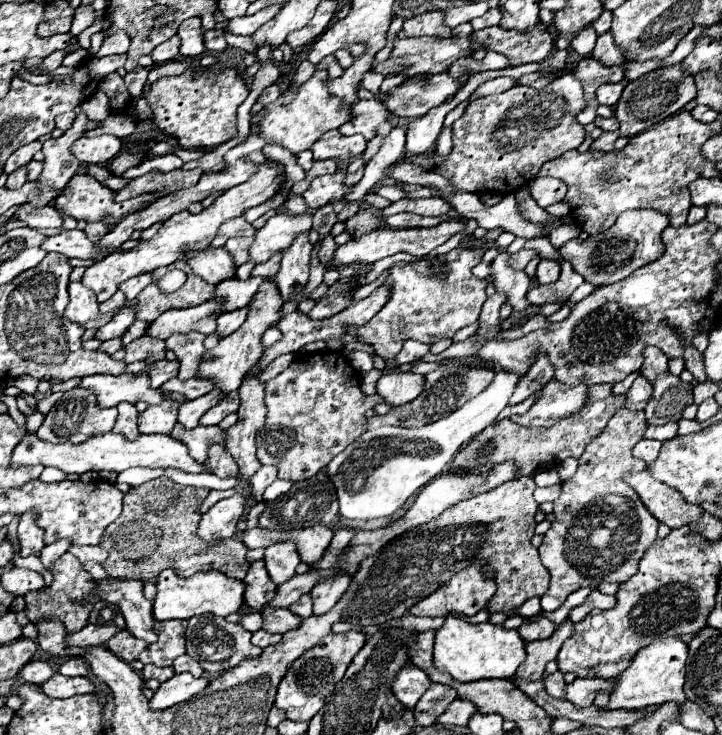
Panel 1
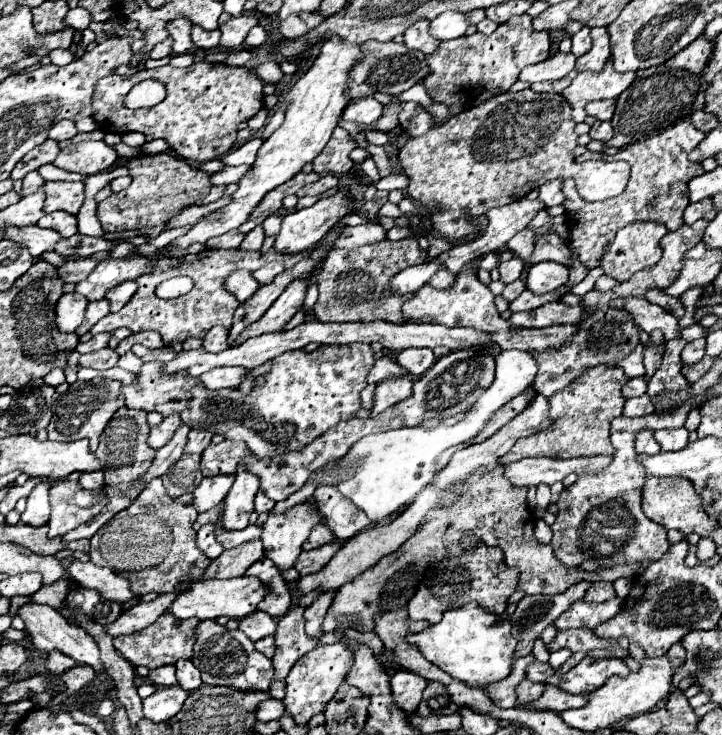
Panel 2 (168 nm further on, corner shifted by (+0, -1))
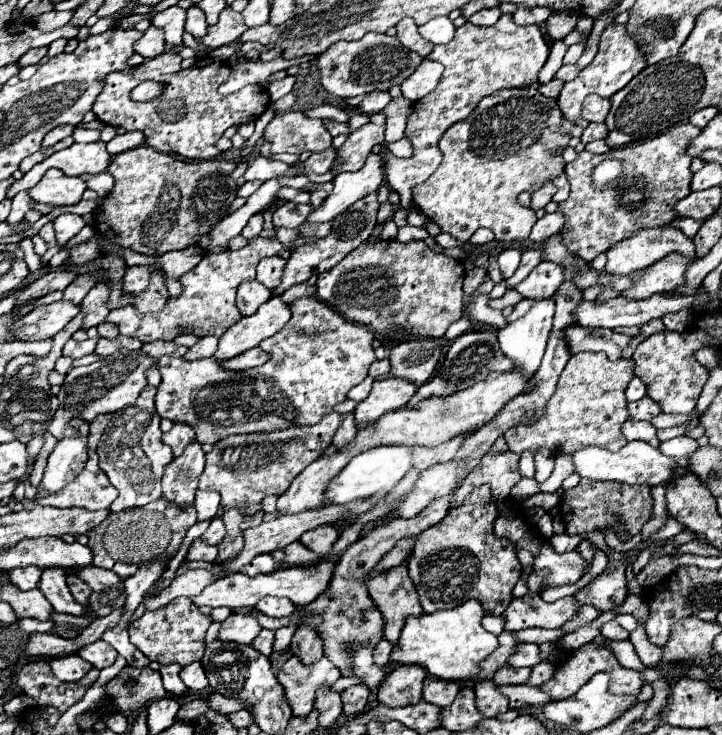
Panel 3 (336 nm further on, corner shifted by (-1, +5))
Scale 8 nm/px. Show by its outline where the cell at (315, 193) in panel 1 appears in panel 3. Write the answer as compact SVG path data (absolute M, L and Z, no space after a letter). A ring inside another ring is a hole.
M283 202L275 212L273 212L273 226L289 226L297 228L301 220L311 212L311 204L295 204L295 202Z

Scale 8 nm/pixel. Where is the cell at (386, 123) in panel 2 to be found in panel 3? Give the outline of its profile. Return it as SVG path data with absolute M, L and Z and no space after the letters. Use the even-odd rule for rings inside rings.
M367 122L359 130L351 132L347 142L341 146L341 150L337 150L337 154L343 156L343 164L333 168L333 170L335 172L359 170L365 164L367 156L371 154L373 146L383 142L383 134L385 134L385 126L379 126L373 122Z

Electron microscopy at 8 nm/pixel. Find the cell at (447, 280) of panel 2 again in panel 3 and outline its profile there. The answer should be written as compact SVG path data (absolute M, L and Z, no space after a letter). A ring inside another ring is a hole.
M375 240L375 242L363 242L359 248L349 252L337 266L321 274L317 278L317 298L335 312L339 312L343 318L357 324L365 326L377 324L377 328L385 328L385 324L393 320L393 324L405 324L405 328L413 328L413 332L417 332L419 336L441 338L447 332L449 324L461 318L463 276L465 276L465 266L461 260L439 254L431 250L425 242L413 240L401 244L397 240L389 242Z

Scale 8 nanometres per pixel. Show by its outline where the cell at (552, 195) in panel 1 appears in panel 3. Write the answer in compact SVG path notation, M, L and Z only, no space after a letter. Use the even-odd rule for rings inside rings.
M567 174L557 176L557 178L553 180L553 184L557 186L557 192L555 192L555 196L553 196L553 202L563 202L563 200L567 200L567 196L569 196L569 180L567 180Z

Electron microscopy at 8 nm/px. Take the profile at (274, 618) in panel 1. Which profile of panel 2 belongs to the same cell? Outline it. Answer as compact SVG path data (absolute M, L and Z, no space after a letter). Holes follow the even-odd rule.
M254 612L254 614L250 614L250 616L240 620L238 630L242 630L252 642L256 642L256 640L260 640L264 636L274 634L276 620L270 618L268 614L264 614L264 612Z

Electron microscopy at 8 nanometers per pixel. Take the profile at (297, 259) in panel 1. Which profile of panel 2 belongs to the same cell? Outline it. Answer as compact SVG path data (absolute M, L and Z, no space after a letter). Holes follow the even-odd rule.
M306 280L292 282L292 286L288 286L284 290L284 294L268 308L268 312L262 318L258 318L252 326L248 326L248 330L244 330L240 334L240 338L236 338L234 346L246 342L248 338L254 338L254 336L260 336L260 334L266 334L266 332L282 330L290 322L290 318L302 308L306 286L308 286Z

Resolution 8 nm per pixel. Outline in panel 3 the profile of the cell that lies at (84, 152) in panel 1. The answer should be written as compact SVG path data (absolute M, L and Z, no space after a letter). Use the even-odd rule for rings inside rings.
M91 142L91 144L71 144L65 150L55 152L53 156L45 158L33 170L29 170L21 180L9 188L7 198L13 198L21 190L33 188L49 168L59 168L67 176L81 176L81 174L99 174L105 172L111 164L111 156L105 148L105 142Z

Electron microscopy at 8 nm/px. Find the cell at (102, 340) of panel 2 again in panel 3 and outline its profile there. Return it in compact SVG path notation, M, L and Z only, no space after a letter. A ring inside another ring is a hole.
M97 336L97 338L89 338L89 340L85 340L85 342L69 340L69 342L65 344L65 348L63 348L63 354L65 354L65 356L73 356L73 358L81 358L81 356L85 356L85 354L95 352L97 342L99 342L99 336Z

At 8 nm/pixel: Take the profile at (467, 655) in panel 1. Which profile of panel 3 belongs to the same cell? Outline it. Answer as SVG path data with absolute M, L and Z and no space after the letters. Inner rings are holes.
M469 600L453 610L441 610L437 614L423 614L409 618L403 626L397 646L391 652L391 660L399 664L423 666L431 676L451 682L469 682L481 672L481 662L499 646L497 636L483 630L483 606L477 600Z

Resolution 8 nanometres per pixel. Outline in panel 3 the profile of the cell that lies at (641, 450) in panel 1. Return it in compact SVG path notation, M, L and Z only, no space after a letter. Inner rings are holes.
M627 420L623 424L623 434L627 440L643 440L643 442L649 442L651 446L659 446L659 440L657 440L657 428L651 424L651 422L633 422L633 420Z

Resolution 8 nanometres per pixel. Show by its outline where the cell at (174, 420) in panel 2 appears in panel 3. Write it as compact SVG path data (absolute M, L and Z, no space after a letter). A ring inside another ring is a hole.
M173 424L173 428L163 434L163 444L171 446L173 456L179 456L189 440L193 440L193 428L189 428L189 424Z

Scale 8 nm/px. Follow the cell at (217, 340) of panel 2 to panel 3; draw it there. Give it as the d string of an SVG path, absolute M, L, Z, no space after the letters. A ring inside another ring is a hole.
M203 336L203 338L199 338L199 342L195 346L191 346L183 358L185 360L199 360L199 358L213 356L217 352L217 340L219 338L215 338L215 336Z

